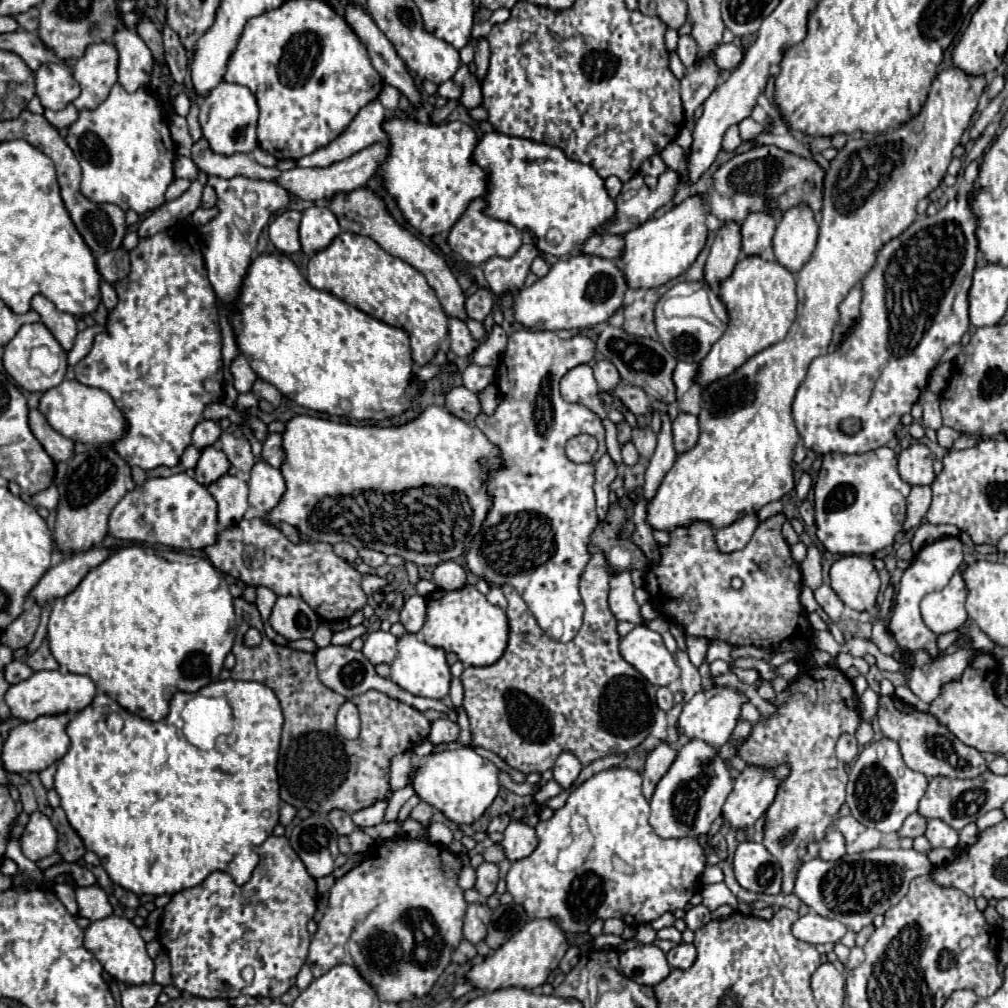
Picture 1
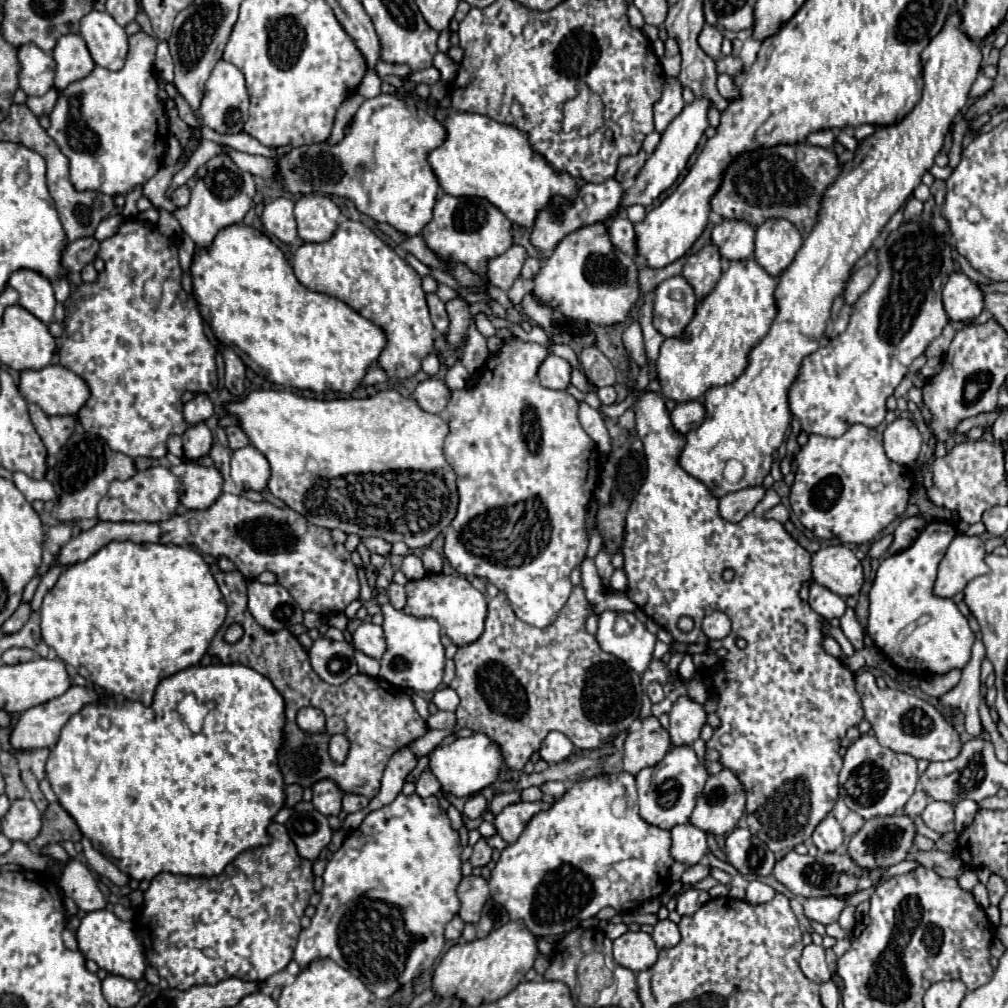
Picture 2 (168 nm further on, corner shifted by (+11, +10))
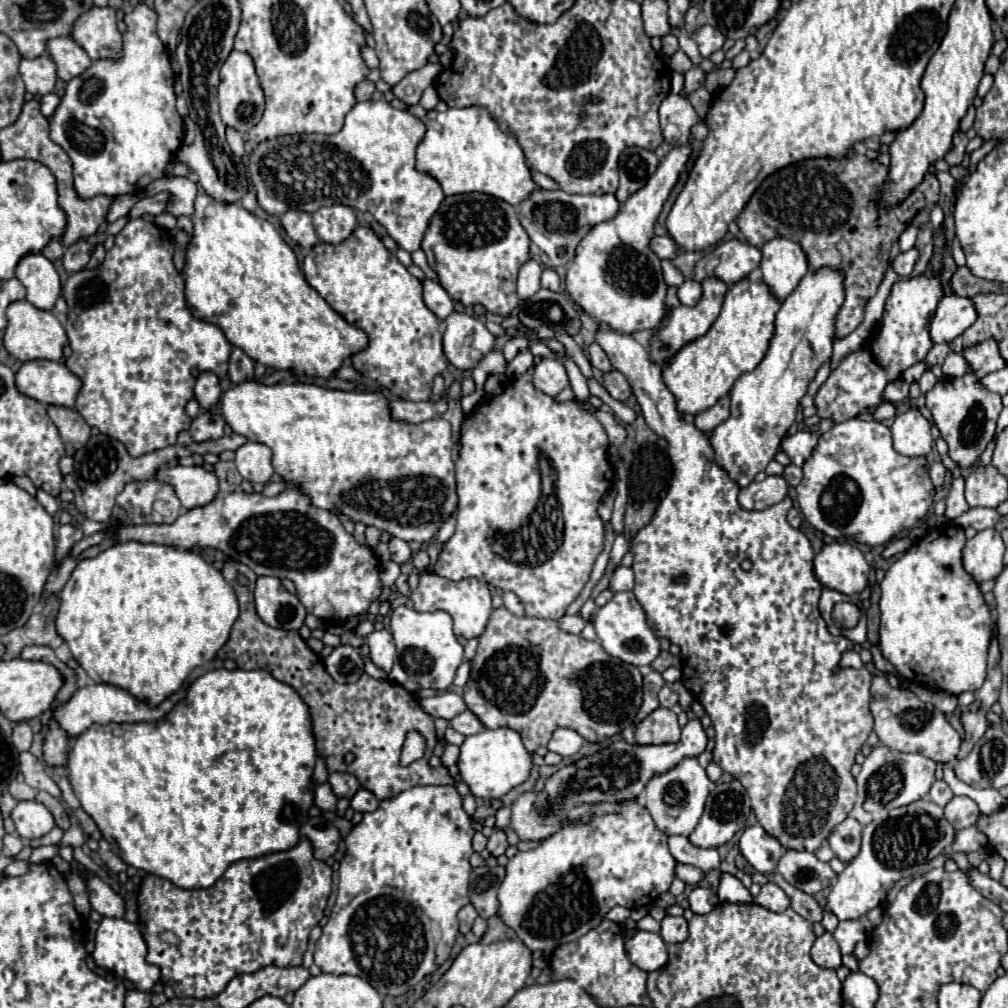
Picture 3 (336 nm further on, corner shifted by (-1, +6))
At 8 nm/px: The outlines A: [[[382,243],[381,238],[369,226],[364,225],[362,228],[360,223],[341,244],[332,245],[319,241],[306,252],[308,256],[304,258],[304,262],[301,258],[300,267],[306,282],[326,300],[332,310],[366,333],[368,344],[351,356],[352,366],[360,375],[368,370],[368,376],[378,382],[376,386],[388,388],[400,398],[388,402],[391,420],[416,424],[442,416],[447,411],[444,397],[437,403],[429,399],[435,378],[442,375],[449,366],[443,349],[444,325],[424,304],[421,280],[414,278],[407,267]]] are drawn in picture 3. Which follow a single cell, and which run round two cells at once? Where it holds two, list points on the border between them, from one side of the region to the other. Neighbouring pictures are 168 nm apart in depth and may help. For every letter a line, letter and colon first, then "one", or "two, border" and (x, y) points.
A: two, border (400, 399), (410, 401), (428, 400)

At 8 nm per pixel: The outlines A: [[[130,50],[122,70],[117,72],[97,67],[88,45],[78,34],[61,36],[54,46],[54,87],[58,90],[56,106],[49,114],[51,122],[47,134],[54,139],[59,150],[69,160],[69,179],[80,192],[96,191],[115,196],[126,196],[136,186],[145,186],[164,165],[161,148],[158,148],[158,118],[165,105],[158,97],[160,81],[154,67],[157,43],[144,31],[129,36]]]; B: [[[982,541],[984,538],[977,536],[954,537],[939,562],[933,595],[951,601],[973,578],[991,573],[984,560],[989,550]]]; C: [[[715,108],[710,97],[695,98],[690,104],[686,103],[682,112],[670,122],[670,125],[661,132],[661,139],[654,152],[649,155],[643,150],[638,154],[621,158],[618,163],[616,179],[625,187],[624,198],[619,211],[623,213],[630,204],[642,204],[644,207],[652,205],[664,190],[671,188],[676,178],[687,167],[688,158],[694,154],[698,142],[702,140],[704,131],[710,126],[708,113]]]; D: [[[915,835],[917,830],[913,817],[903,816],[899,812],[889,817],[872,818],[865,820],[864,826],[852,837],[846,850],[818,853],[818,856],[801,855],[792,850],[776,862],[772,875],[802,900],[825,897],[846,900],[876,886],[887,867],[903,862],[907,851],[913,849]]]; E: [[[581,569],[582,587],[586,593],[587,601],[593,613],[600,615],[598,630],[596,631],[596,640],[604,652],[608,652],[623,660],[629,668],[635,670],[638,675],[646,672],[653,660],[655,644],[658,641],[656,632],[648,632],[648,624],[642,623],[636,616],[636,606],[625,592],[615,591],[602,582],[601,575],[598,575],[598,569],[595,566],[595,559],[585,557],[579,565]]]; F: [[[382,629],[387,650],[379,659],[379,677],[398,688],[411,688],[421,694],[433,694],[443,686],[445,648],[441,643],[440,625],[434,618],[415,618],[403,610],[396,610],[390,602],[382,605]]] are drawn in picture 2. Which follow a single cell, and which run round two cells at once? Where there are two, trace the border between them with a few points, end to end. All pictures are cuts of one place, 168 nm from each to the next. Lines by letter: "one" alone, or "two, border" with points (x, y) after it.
A: two, border (96, 67), (80, 80), (70, 83), (58, 92)
B: one
C: two, border (649, 155), (640, 173), (631, 185), (625, 189)
D: two, border (846, 849), (862, 866), (886, 867)
E: two, border (633, 613), (606, 610), (598, 614)
F: one

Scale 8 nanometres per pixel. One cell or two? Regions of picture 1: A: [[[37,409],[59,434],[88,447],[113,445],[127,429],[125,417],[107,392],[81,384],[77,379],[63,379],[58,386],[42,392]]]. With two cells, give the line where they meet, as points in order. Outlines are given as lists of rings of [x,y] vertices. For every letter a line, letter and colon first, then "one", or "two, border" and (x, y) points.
A: one

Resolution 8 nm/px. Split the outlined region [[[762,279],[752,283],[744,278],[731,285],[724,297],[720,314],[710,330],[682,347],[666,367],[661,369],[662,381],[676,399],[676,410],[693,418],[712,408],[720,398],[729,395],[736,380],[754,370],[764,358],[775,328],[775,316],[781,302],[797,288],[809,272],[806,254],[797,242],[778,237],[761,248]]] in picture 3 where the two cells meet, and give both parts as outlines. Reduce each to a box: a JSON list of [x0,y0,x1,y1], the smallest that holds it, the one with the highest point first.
[[761,237,809,302],[662,278,781,418]]

